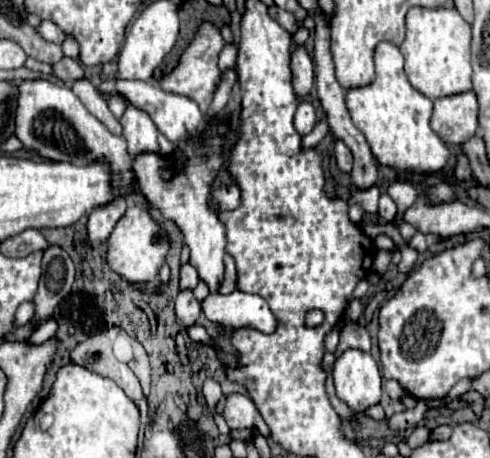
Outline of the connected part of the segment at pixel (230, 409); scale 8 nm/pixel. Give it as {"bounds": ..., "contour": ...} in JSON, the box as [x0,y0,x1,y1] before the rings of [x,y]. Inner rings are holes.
{"bounds":[224,394,270,436],"contour":[[[244,394],[226,396],[224,418],[232,430],[234,428],[258,428],[260,434],[264,434],[264,436],[270,434],[260,410],[256,408],[256,404],[250,396],[244,396]]]}

